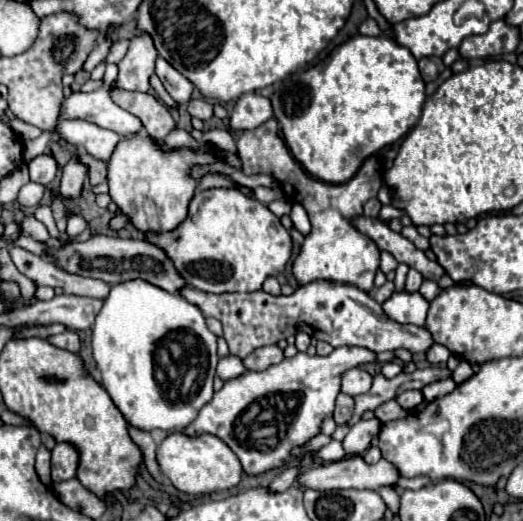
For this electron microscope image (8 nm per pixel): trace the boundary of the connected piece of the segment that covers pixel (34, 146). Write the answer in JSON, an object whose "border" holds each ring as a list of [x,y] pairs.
{"border":[[[51,130],[51,132],[43,132],[37,140],[25,142],[25,152],[23,152],[25,162],[27,162],[27,160],[31,160],[31,158],[35,158],[37,154],[43,154],[43,152],[45,152],[45,148],[49,146],[51,136],[53,136],[53,134],[55,134],[55,130]]]}

